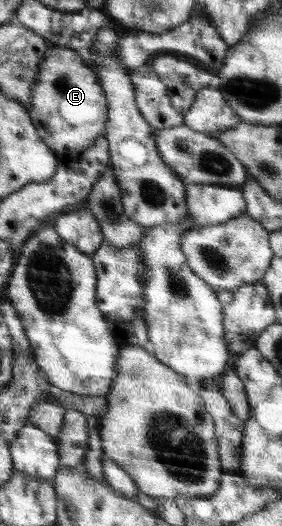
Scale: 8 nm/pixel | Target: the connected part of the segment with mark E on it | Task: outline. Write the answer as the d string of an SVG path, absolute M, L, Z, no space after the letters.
M56 46L46 51L30 91L29 114L39 135L56 155L84 150L98 135L105 135L108 100L96 72L84 64L80 52Z

